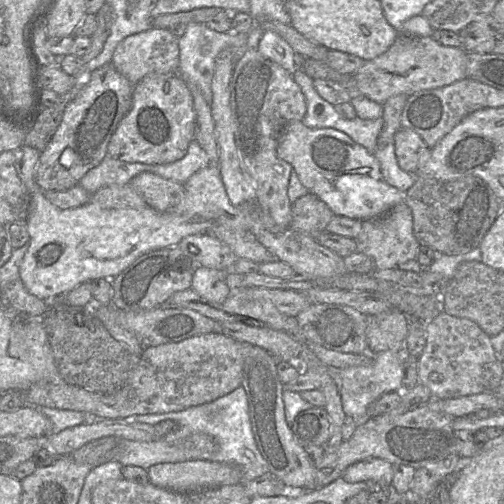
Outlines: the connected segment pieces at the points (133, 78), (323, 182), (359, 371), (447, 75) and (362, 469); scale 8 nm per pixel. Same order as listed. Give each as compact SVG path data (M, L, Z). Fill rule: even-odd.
M154 27L123 39L116 46L110 63L121 75L135 85L148 75L176 74L179 58L179 38L169 29Z
M302 121L292 122L280 135L277 155L293 167L309 193L316 195L337 216L361 221L372 219L405 202L406 192L385 181L376 156L334 128L313 129Z
M406 342L403 348L399 350L387 350L373 354L373 362L368 366L355 366L348 368L328 367L329 374L335 381L341 395L342 407L346 416L352 417L358 425L358 420L367 415L368 406L385 393L395 392L402 386L405 372L405 362L411 357L406 348Z
M398 34L395 42L383 54L366 60L352 76L362 96L383 105L389 98L406 94L411 96L422 90L441 88L466 78L467 52L462 47L448 47L440 44L433 37L419 37Z
M369 458L349 466L342 478L348 483L373 481L378 487L388 489L394 476L394 466L380 458Z

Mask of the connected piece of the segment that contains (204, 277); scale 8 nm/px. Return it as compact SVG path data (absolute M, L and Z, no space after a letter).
M201 266L193 274L191 288L208 301L224 302L231 292L225 280L227 271Z

